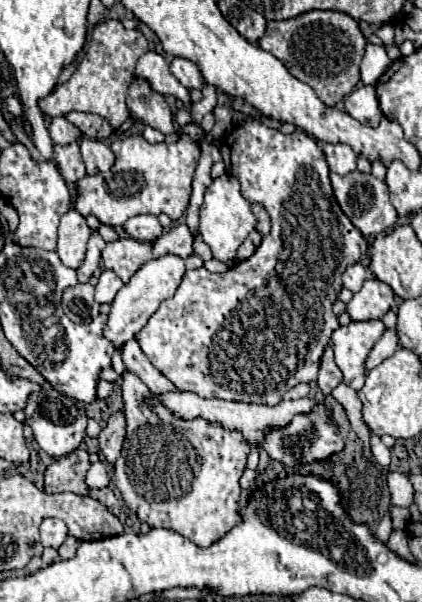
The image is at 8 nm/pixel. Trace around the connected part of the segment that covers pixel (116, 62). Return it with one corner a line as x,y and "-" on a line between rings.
104,20
92,32
92,42
78,64
78,70
72,78
50,92
40,100
40,110
48,116
64,116
72,110
92,112
108,120
108,124
116,130
120,128
130,112
126,108
126,90
134,80
134,68
138,58
148,50
148,40
137,29
126,29
120,20

